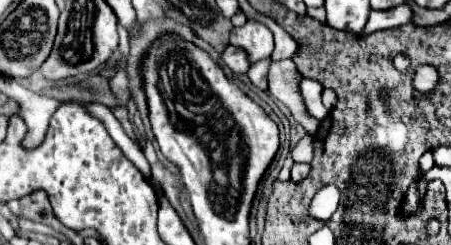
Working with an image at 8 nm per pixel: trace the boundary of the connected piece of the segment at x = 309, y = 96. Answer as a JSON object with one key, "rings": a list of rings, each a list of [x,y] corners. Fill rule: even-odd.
{"rings":[[[302,78],[301,81],[299,81],[299,93],[301,93],[303,101],[305,101],[307,113],[309,113],[311,117],[319,119],[319,121],[323,121],[323,119],[327,117],[327,113],[329,113],[329,111],[323,107],[323,103],[321,103],[321,91],[323,91],[323,87],[321,87],[317,81],[313,81],[313,79]]]}

